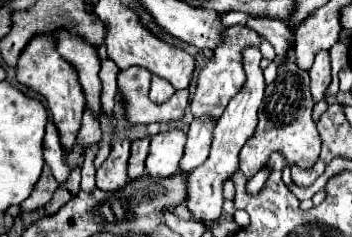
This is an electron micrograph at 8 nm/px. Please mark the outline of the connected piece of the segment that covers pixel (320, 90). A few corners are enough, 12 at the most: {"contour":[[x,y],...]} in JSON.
{"contour":[[320,50],[310,68],[310,90],[320,102],[332,80],[330,52]]}

